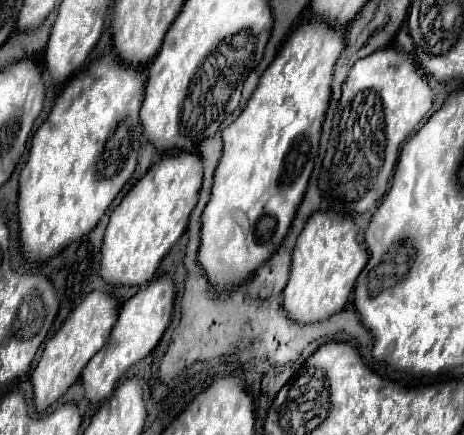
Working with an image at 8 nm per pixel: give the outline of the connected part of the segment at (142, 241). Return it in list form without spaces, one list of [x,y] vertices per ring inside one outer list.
[[[194,153],[168,155],[168,157],[162,157],[158,163],[154,163],[148,169],[148,173],[126,193],[122,203],[112,211],[110,223],[104,233],[102,263],[100,263],[100,275],[104,277],[104,281],[114,285],[142,285],[152,279],[158,263],[170,251],[170,247],[180,239],[180,235],[188,225],[188,217],[198,201],[202,171],[204,171],[204,165],[200,157]]]

